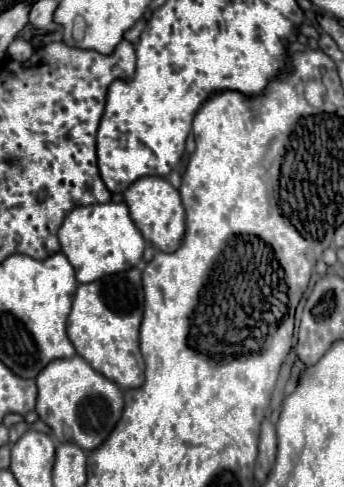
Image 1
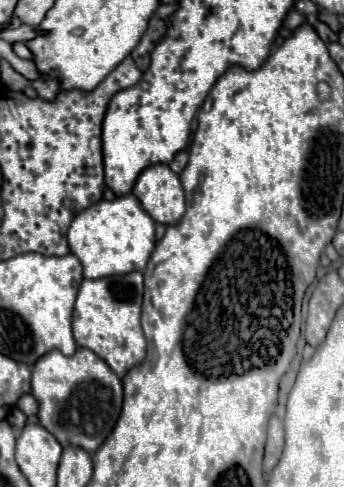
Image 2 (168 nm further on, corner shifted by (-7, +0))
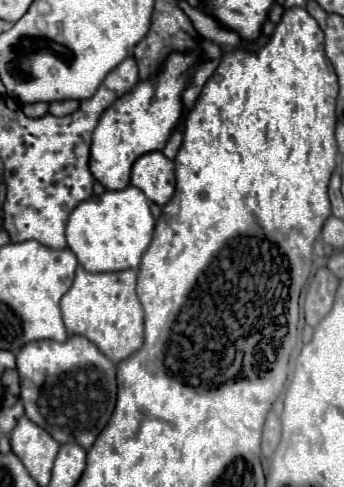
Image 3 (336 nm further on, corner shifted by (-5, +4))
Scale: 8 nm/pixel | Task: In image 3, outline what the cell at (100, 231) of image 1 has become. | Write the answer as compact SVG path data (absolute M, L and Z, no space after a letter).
M126 186L124 190L106 190L78 204L70 214L66 240L78 262L88 272L118 272L138 268L142 252L150 246L154 232L154 216L146 194L140 188Z

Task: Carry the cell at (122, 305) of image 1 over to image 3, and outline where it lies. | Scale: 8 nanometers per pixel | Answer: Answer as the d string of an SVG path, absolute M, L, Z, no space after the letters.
M78 266L70 290L60 300L60 310L70 334L86 336L116 364L142 346L144 312L136 296L136 270L90 274Z

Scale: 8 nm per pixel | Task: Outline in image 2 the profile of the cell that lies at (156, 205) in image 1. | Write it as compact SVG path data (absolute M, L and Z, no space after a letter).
M166 164L146 168L138 176L132 194L136 194L142 208L158 224L178 224L186 212L184 188L180 184L180 178Z

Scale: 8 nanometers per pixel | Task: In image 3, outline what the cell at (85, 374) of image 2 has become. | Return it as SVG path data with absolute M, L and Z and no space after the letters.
M68 336L66 342L36 340L16 354L20 376L20 400L26 416L46 428L60 444L78 442L88 450L108 424L116 404L116 364L108 360L84 336Z

